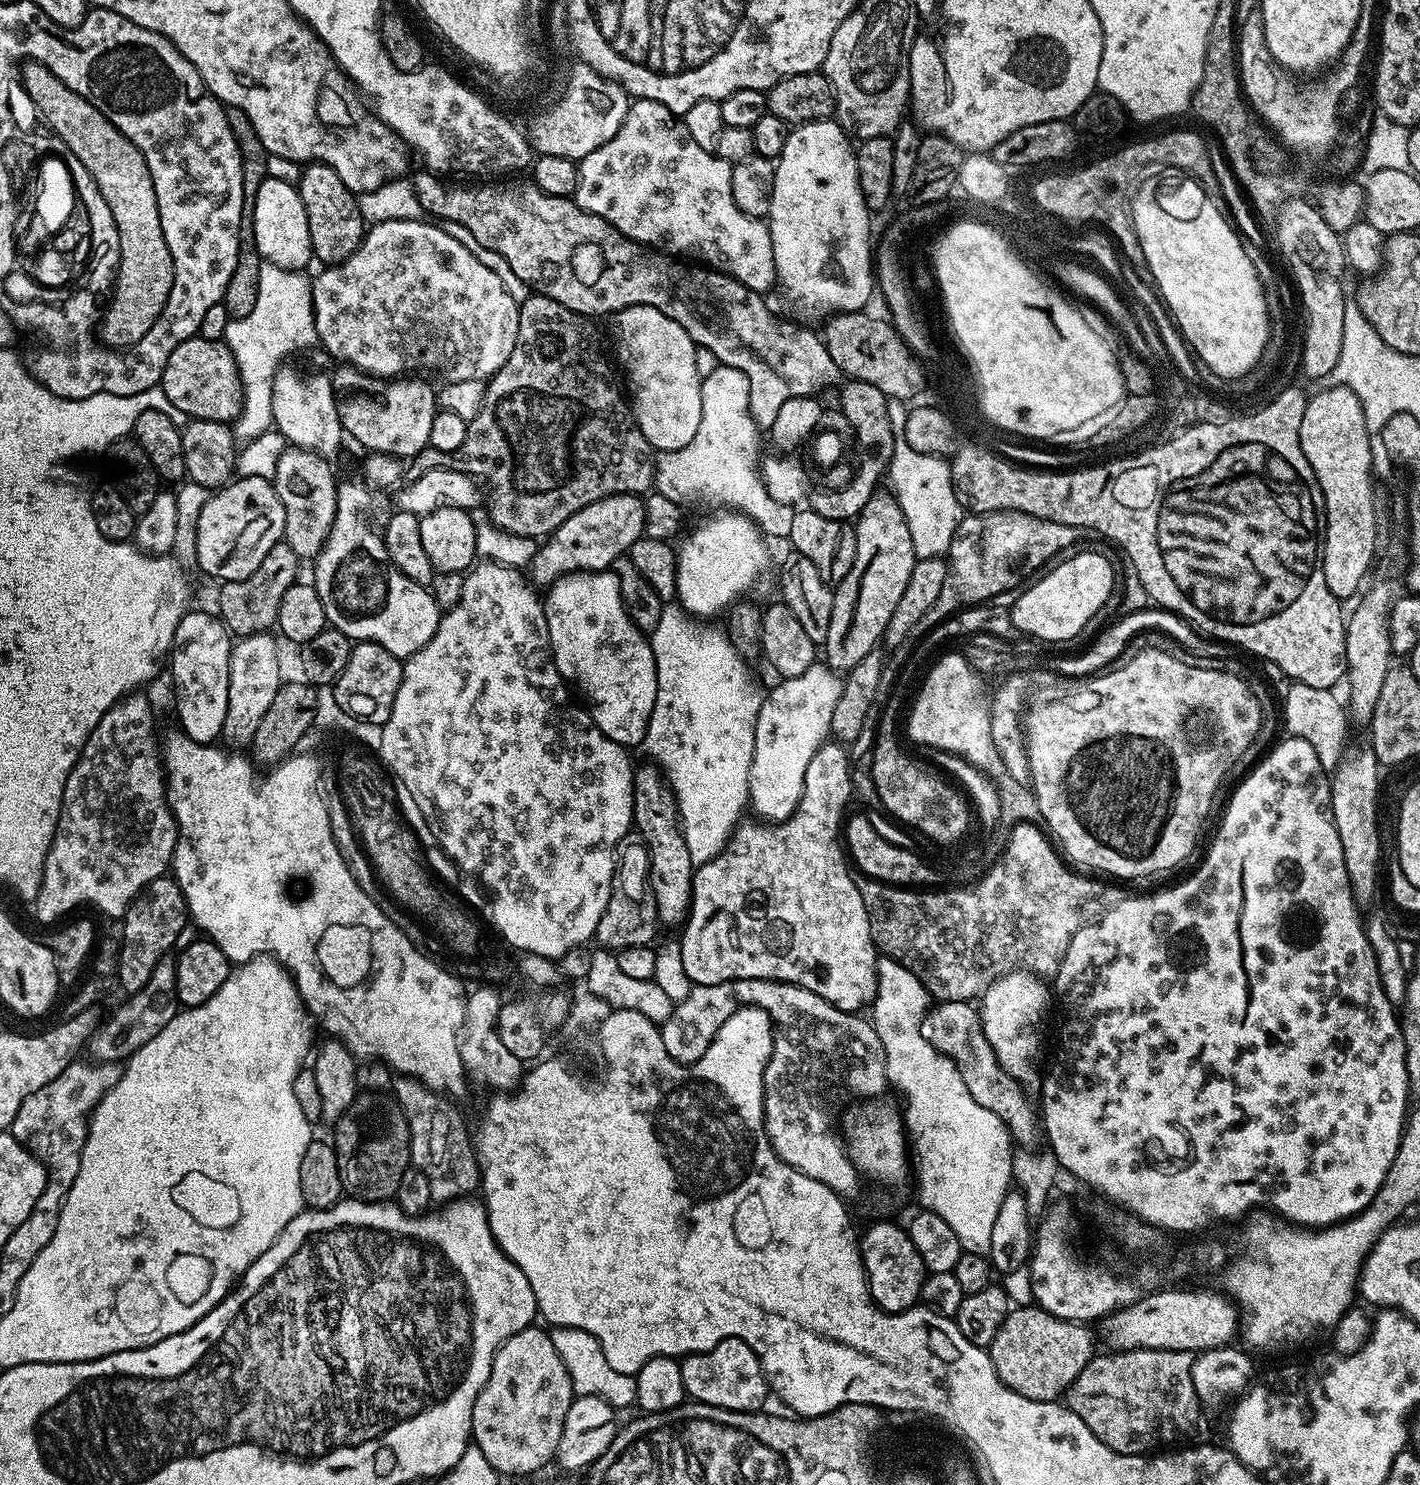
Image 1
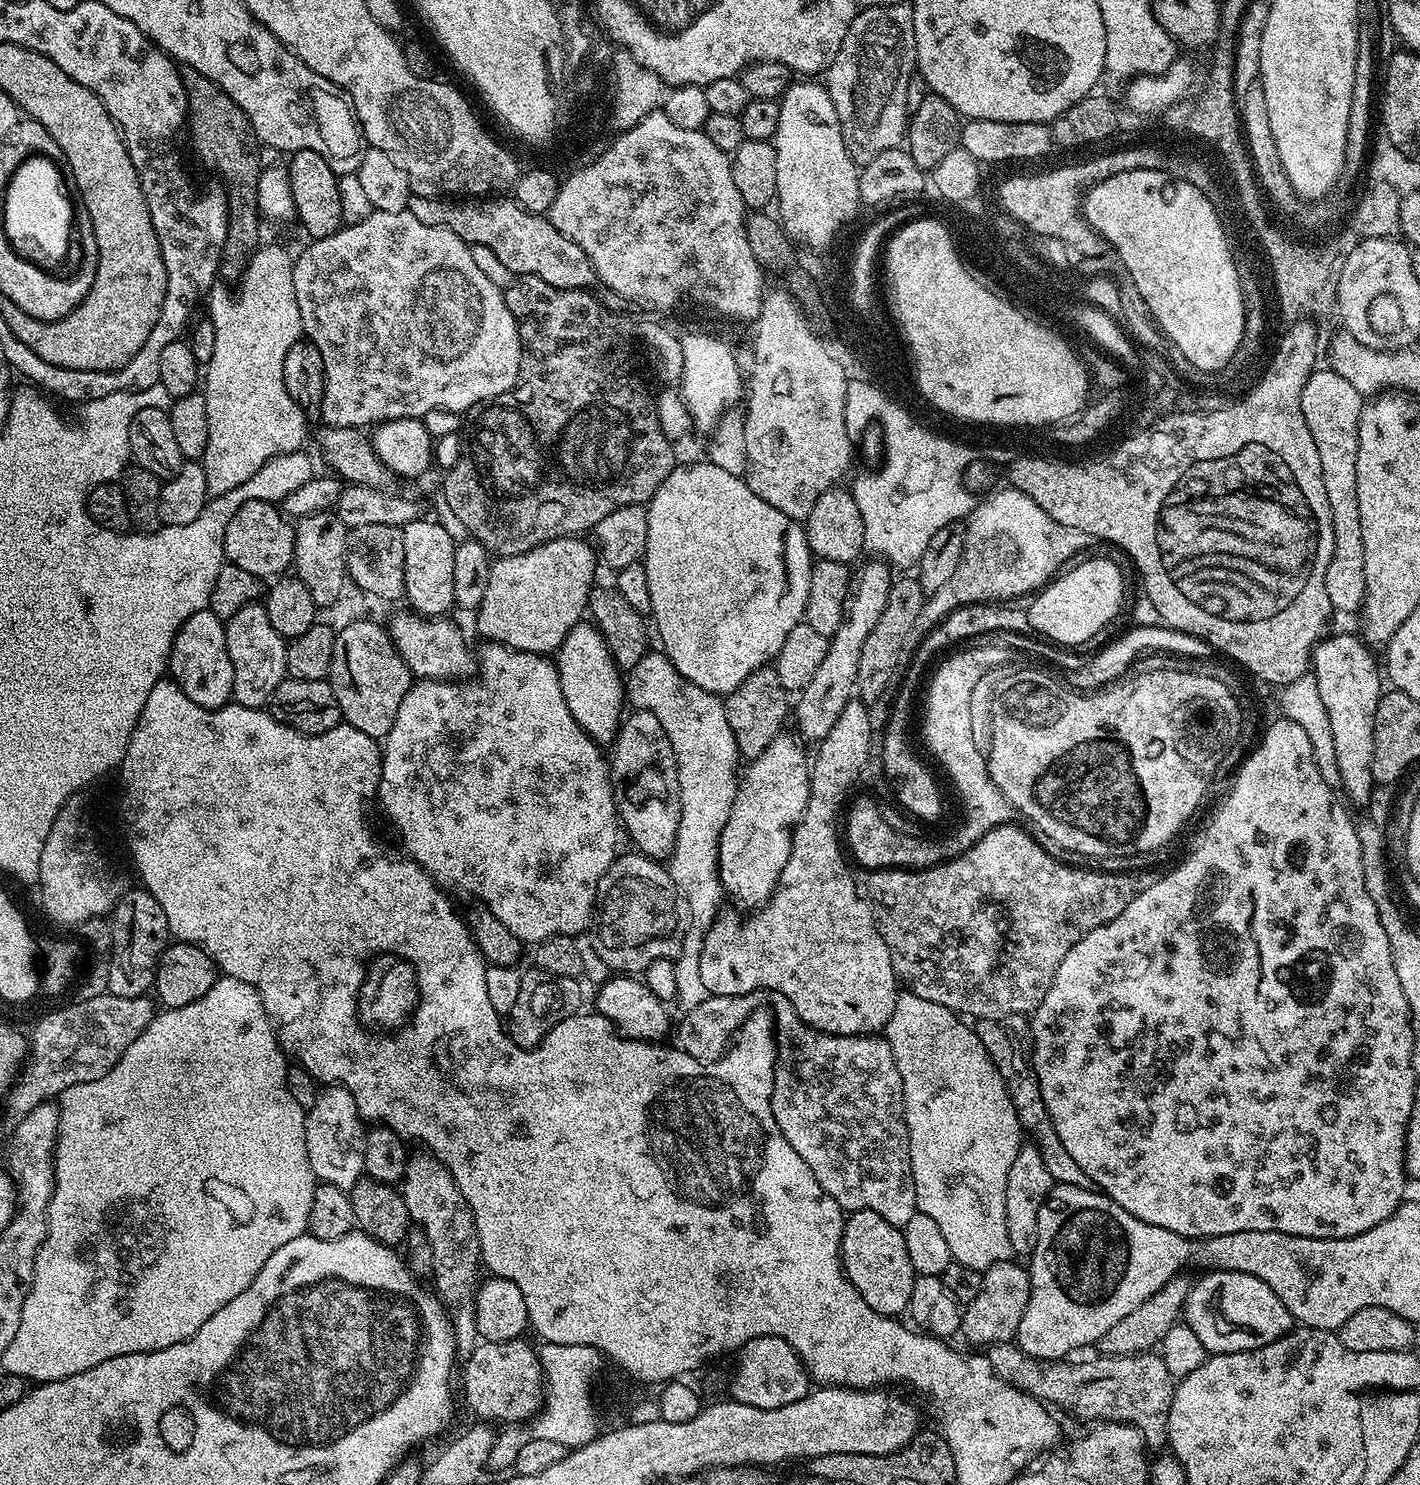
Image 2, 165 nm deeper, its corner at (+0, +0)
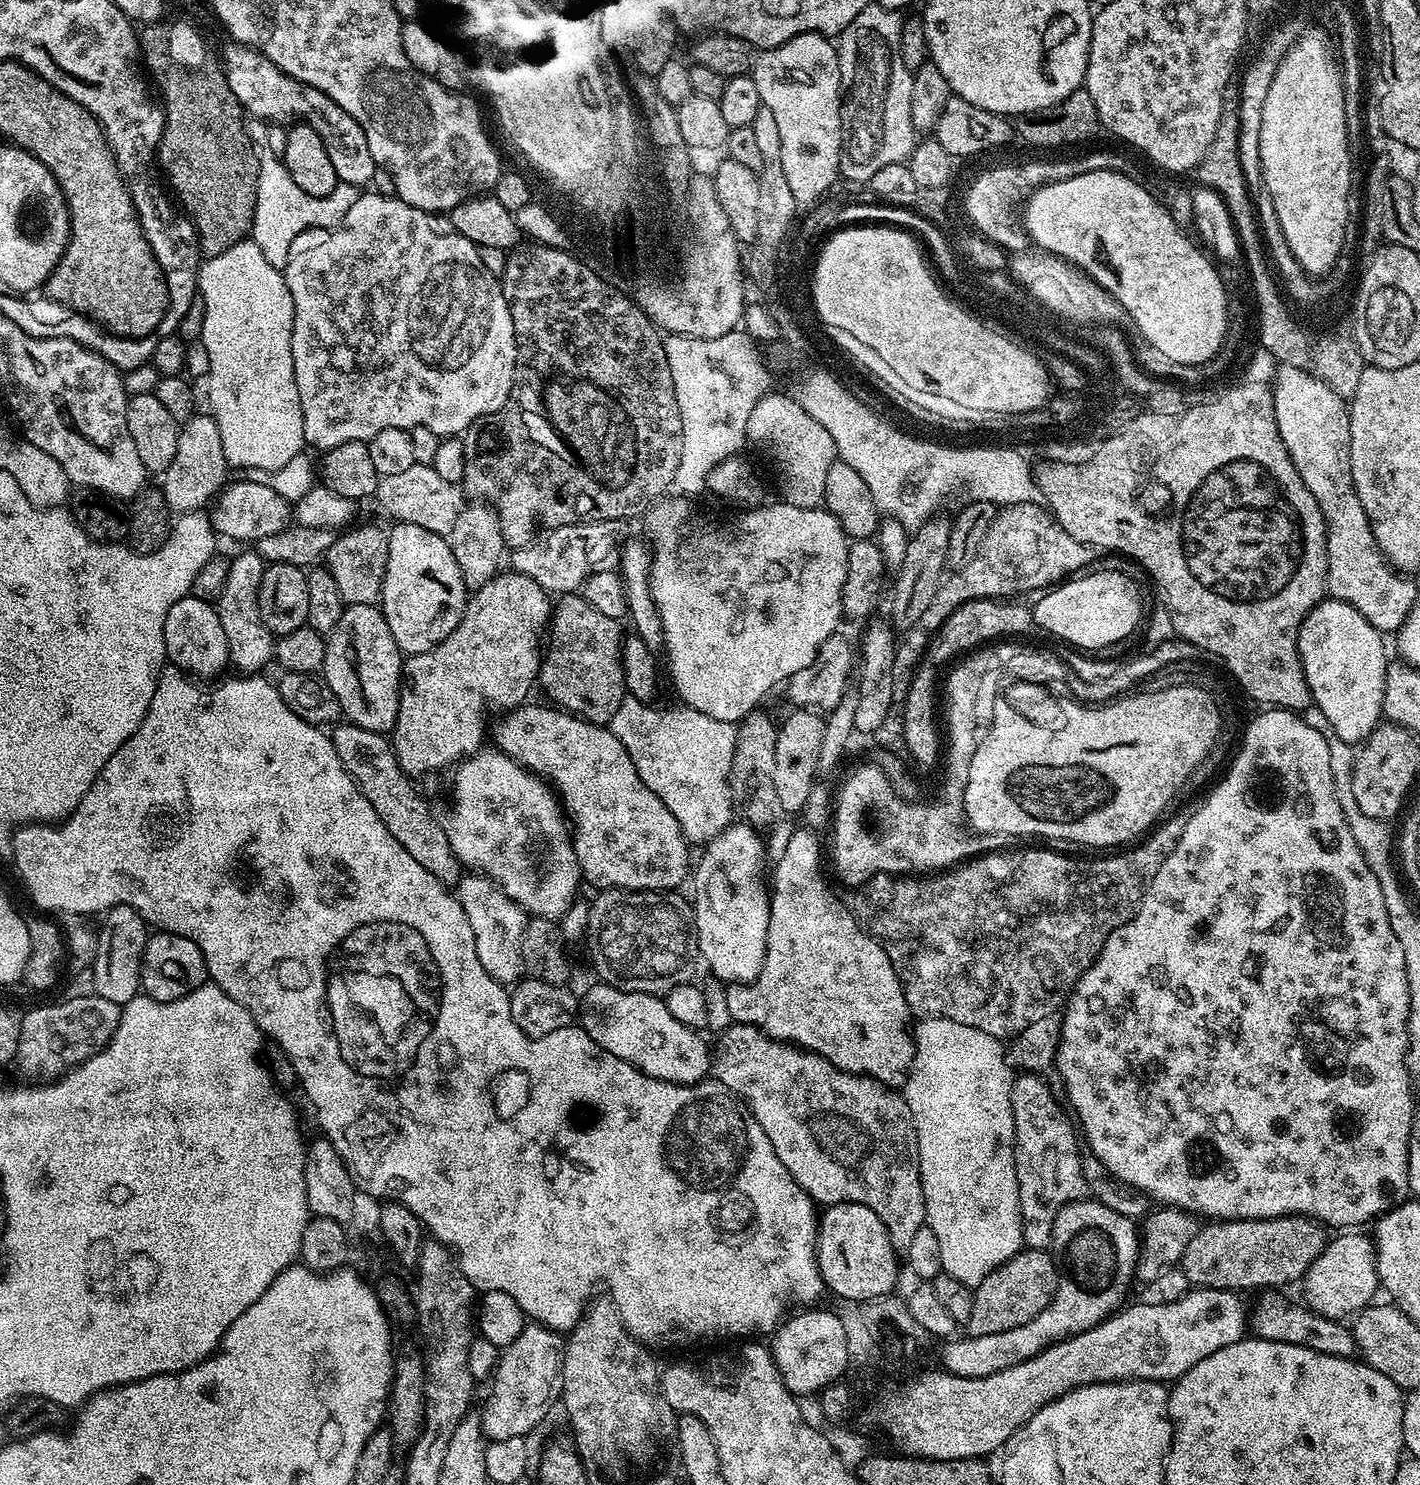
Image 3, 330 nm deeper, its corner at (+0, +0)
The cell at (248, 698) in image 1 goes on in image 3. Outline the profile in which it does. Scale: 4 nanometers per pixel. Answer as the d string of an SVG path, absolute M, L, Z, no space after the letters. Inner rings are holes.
M255 550L240 552L231 557L226 587L214 607L226 634L226 646L231 667L240 674L260 674L274 660L274 637L266 616L260 613L260 587L266 584L266 562Z

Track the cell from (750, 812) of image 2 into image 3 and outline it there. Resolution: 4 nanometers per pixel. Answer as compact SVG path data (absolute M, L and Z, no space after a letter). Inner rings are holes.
M732 822L724 832L703 845L700 861L695 861L690 884L696 891L696 900L691 901L696 918L696 947L699 959L713 972L717 981L725 985L750 984L762 970L768 945L768 923L770 922L770 888L764 885L765 837L745 822Z

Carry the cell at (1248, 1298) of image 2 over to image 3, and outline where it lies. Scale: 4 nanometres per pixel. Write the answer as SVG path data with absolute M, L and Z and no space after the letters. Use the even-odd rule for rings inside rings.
M1268 1290L1263 1293L1260 1300L1260 1309L1253 1311L1250 1316L1250 1328L1255 1335L1262 1340L1273 1340L1283 1344L1294 1346L1306 1346L1315 1352L1330 1354L1331 1356L1347 1356L1349 1358L1357 1355L1356 1343L1352 1337L1351 1327L1339 1320L1331 1320L1322 1314L1313 1312L1311 1308L1303 1303L1291 1304L1281 1293L1276 1290Z

